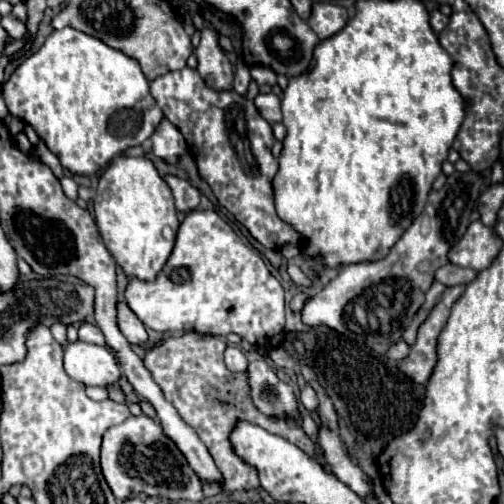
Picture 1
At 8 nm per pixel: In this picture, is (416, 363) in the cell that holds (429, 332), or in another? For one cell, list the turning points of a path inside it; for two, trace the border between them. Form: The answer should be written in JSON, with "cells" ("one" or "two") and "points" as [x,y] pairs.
{"cells":"one","points":[[416,357]]}

